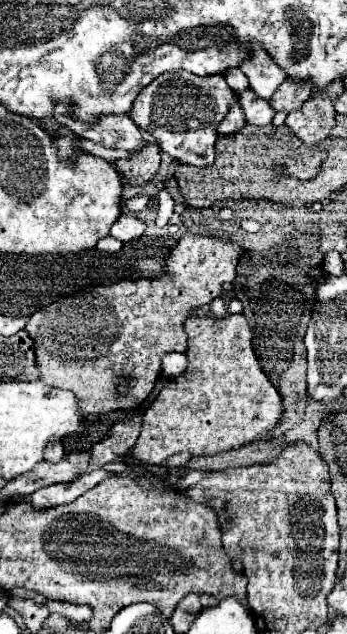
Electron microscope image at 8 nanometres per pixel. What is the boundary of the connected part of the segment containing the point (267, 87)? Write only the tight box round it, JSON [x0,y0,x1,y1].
[240,46,286,100]

